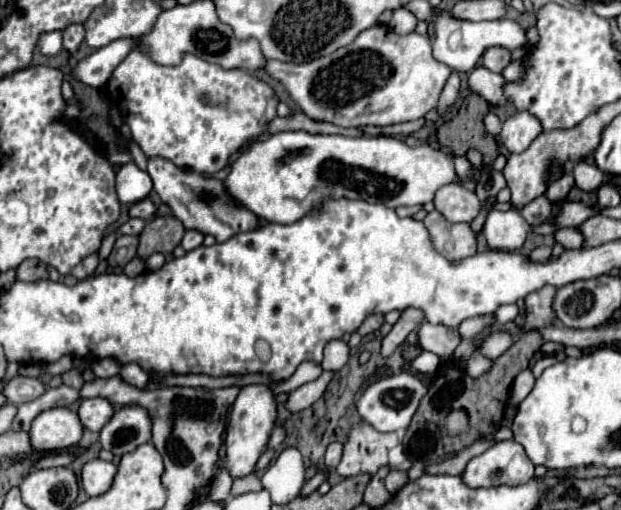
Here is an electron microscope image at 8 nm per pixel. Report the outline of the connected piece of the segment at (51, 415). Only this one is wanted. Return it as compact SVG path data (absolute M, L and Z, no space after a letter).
M51 408L33 420L29 436L35 452L65 450L81 440L83 424L77 412L69 408Z

